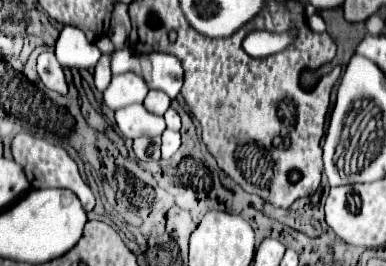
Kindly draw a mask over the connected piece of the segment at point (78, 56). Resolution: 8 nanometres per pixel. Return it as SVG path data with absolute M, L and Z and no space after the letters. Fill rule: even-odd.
M66 26L56 42L56 58L66 68L94 68L100 58L100 50L96 44L86 40L84 32L74 26Z

